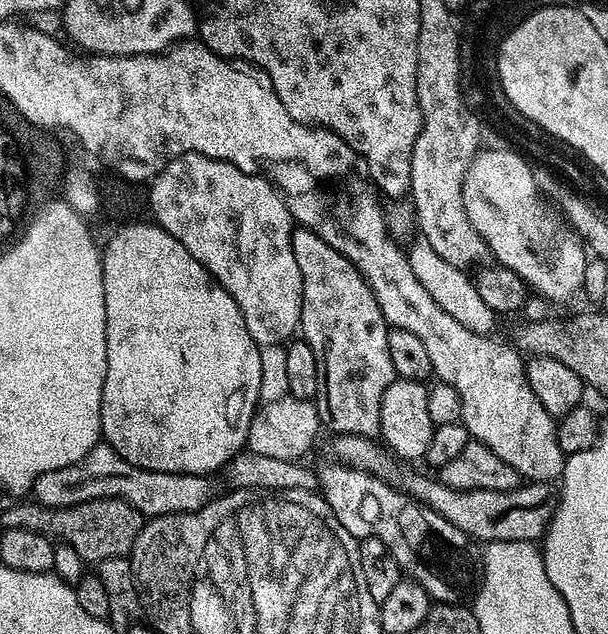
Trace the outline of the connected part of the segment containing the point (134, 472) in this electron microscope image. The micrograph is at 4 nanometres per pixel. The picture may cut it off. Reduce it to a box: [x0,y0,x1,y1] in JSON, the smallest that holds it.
[31,444,215,516]

